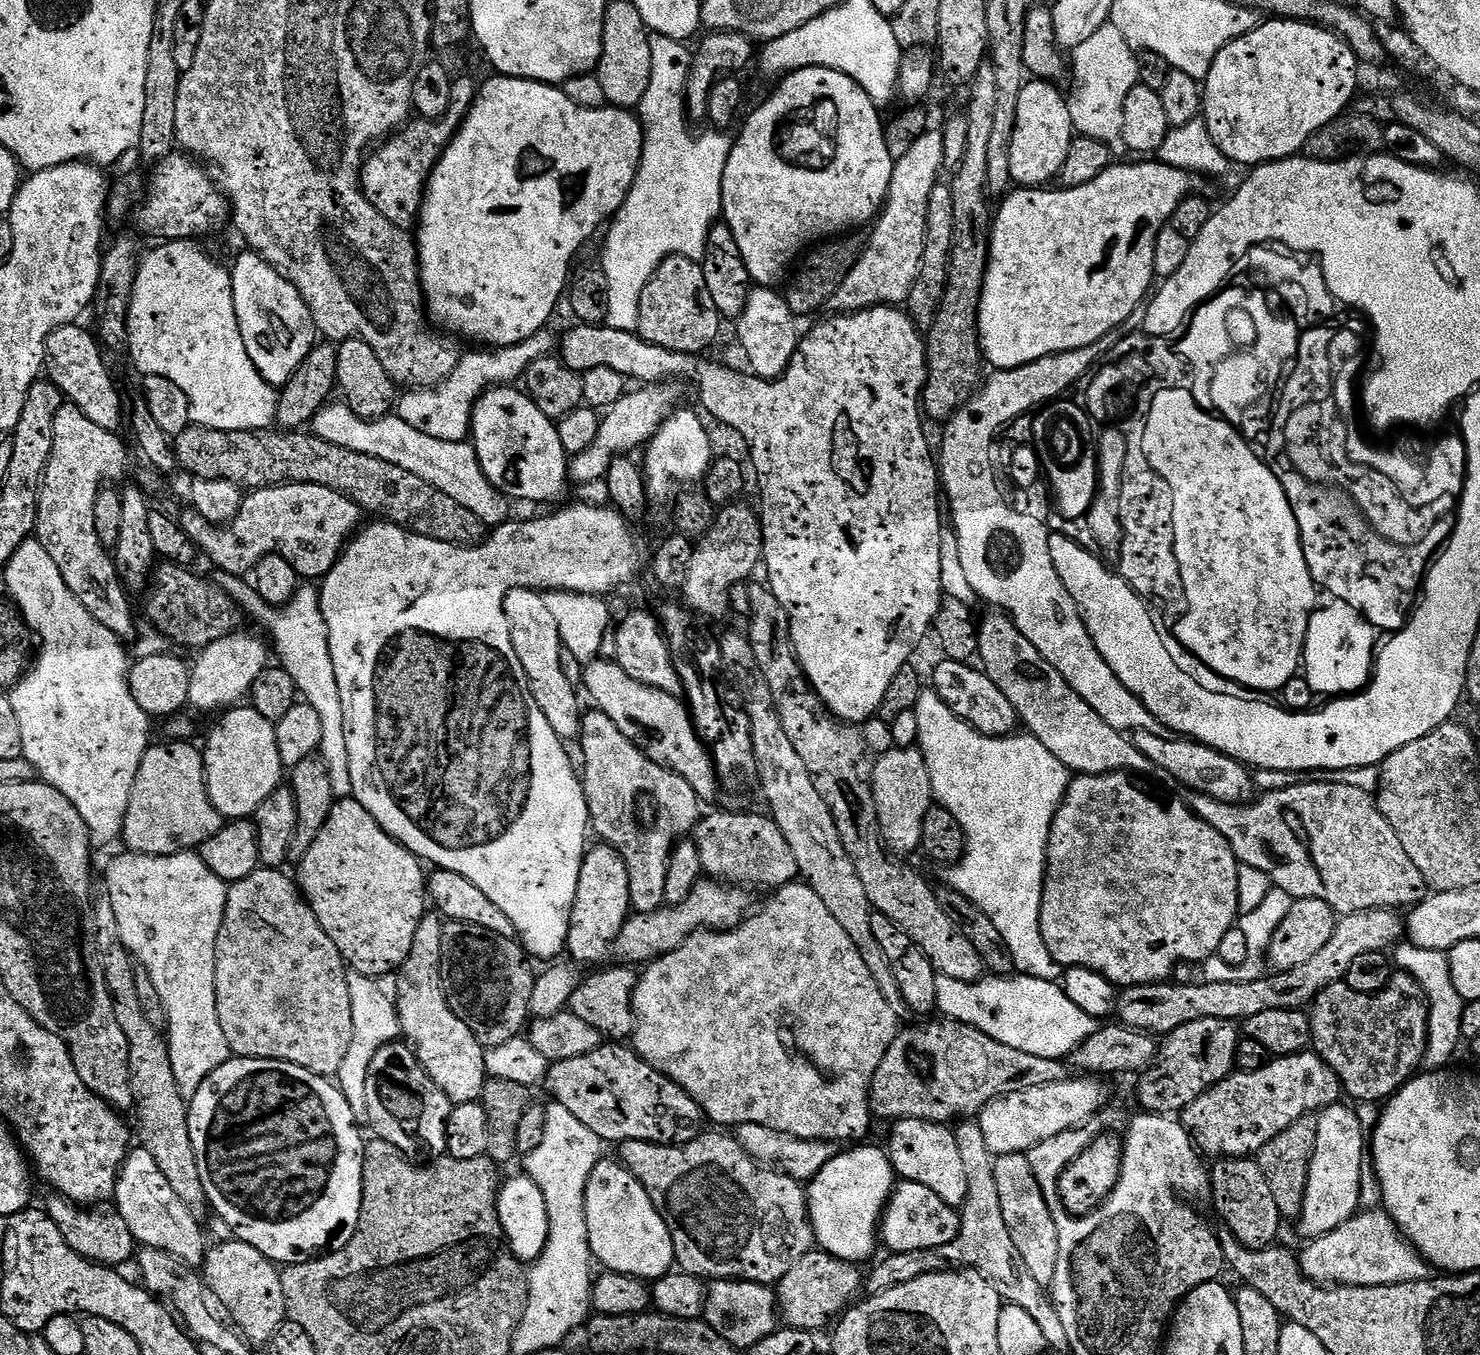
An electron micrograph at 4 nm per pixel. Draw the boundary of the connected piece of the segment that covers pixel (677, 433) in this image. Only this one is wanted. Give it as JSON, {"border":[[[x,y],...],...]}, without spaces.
{"border":[[[677,407],[671,413],[671,416],[664,421],[664,425],[652,435],[643,453],[645,456],[644,460],[642,459],[642,471],[648,485],[649,501],[668,499],[671,501],[681,486],[699,485],[708,472],[708,467],[712,465],[714,459],[712,440],[708,437],[707,426],[700,421],[701,413],[691,412],[684,407]]]}

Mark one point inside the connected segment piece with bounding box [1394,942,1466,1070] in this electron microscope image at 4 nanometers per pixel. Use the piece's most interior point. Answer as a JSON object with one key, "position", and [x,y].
{"position":[1430,968]}

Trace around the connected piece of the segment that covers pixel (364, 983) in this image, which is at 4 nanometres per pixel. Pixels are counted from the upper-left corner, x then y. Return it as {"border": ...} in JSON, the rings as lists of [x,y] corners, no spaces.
{"border":[[[349,971],[350,1010],[354,1018],[354,1038],[350,1038],[350,1050],[346,1050],[346,1059],[336,1071],[340,1092],[350,1102],[357,1124],[369,1125],[369,1107],[366,1106],[366,1074],[370,1074],[370,1062],[382,1046],[397,1043],[401,1039],[400,1019],[398,1018],[398,986],[395,975],[367,976]]]}

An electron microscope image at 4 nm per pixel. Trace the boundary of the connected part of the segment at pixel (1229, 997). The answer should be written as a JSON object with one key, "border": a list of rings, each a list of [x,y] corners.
{"border":[[[1391,908],[1362,910],[1349,916],[1340,916],[1330,942],[1326,942],[1324,949],[1314,954],[1310,962],[1294,966],[1294,970],[1265,974],[1256,981],[1221,982],[1213,985],[1203,982],[1139,984],[1123,989],[1115,997],[1114,1012],[1116,1016],[1120,1015],[1117,1016],[1119,1023],[1127,1028],[1137,1028],[1150,1032],[1157,1038],[1163,1038],[1169,1032],[1178,1030],[1178,1026],[1186,1026],[1186,1022],[1198,1022],[1198,1018],[1222,1018],[1243,1022],[1265,1010],[1304,1010],[1311,1005],[1314,997],[1322,994],[1322,990],[1341,983],[1350,970],[1350,965],[1361,954],[1388,952],[1405,932],[1406,924],[1401,913]]]}

